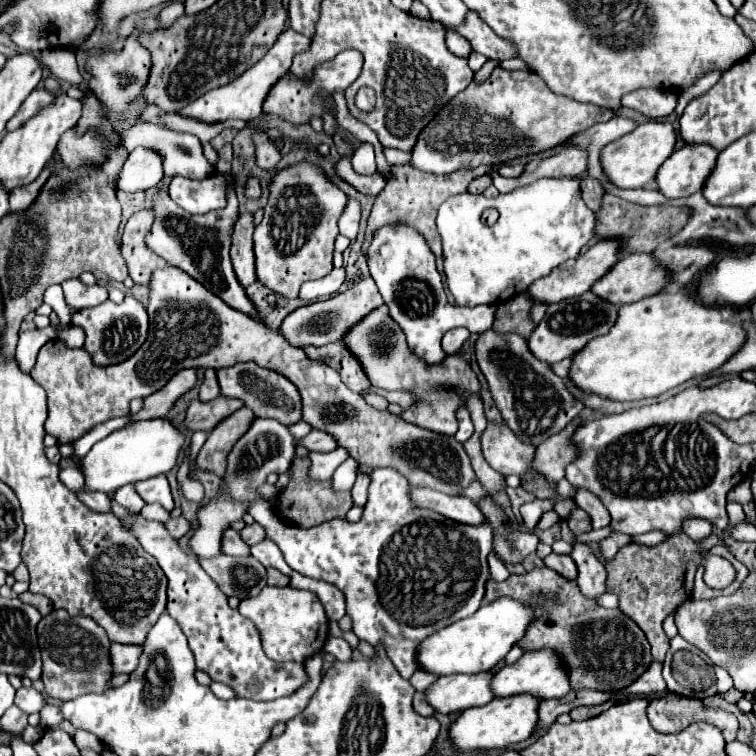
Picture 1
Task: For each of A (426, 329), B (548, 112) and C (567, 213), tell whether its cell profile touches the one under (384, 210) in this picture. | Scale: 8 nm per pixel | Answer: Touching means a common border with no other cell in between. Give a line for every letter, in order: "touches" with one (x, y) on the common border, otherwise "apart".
A: touches (408, 227)
B: touches (450, 172)
C: touches (436, 218)

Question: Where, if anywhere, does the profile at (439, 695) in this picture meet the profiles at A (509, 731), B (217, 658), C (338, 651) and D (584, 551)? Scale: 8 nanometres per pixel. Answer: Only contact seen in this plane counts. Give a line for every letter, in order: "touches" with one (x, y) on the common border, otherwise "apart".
A: touches (475, 706)
B: apart
C: apart
D: apart

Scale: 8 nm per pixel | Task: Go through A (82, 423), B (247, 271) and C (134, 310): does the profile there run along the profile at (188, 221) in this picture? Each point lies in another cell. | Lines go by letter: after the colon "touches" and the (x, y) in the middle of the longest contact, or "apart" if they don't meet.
A: touches (211, 291)
B: touches (230, 256)
C: apart

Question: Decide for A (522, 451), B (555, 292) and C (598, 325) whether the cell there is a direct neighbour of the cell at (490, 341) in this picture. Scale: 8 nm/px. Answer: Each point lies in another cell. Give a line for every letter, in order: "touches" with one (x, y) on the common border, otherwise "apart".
A: touches (517, 436)
B: apart
C: touches (534, 354)

